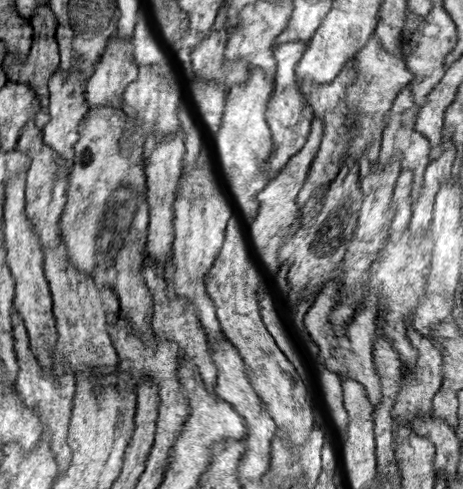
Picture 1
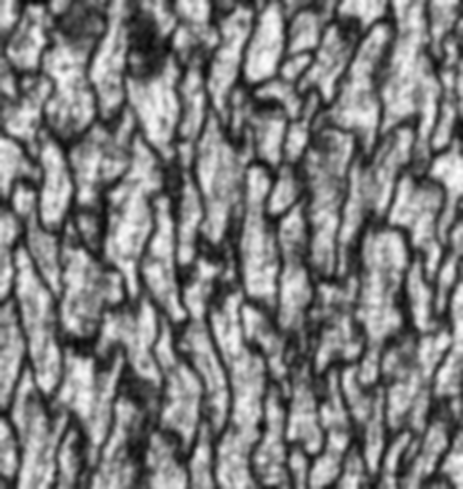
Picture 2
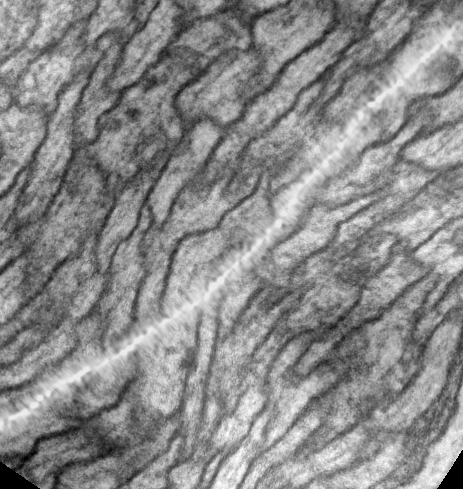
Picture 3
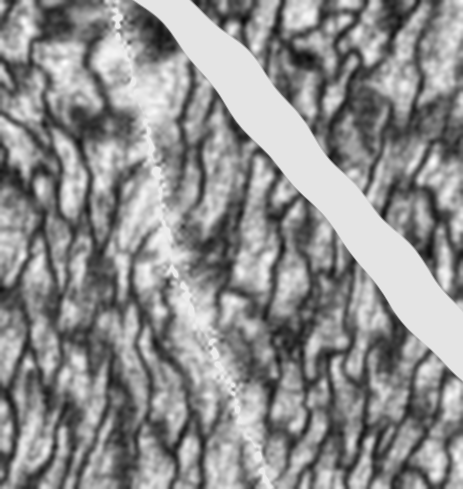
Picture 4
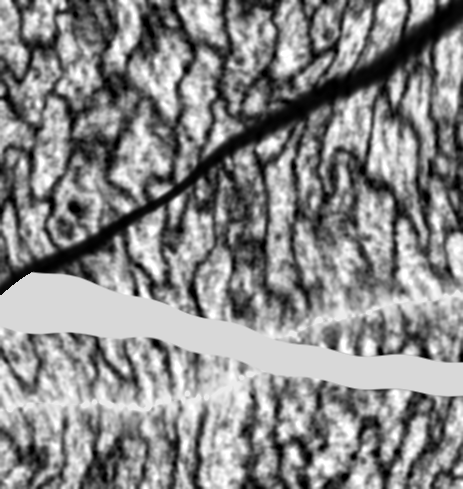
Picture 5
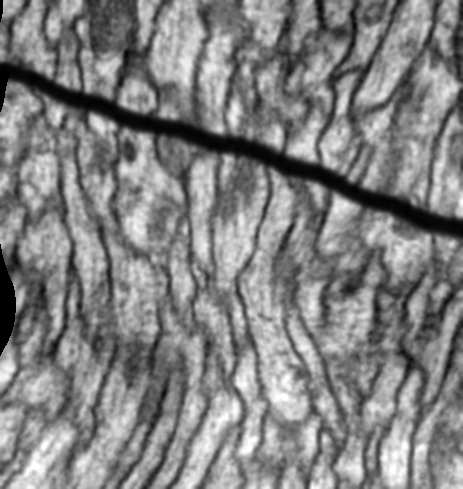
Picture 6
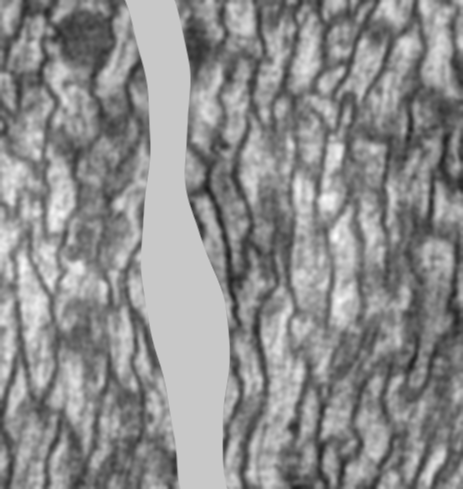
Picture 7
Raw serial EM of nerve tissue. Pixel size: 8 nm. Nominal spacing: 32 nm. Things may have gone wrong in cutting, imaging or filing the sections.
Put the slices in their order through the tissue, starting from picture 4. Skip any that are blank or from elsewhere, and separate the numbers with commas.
4, 2, 7, 5, 3, 6, 1

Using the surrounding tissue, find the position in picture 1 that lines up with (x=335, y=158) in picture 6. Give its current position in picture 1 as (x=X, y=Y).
(x=287, y=130)

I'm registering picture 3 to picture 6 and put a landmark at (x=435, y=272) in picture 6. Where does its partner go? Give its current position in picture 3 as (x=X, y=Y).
(x=332, y=330)

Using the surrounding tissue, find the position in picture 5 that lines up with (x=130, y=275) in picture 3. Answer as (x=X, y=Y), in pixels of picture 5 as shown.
(x=154, y=359)

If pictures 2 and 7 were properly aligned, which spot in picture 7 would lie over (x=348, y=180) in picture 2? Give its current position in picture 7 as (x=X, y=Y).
(x=386, y=192)

